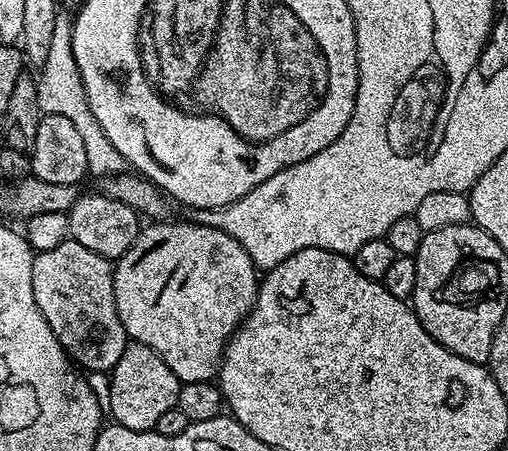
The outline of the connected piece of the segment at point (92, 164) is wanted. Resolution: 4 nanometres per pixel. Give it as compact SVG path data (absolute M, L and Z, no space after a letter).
M58 18L53 27L53 41L50 42L49 57L37 75L37 101L43 115L69 117L73 121L77 133L81 133L81 141L85 145L85 161L87 170L93 176L118 175L124 170L125 164L121 153L113 149L113 141L105 137L101 125L93 117L93 109L89 109L89 101L85 97L85 85L81 81L81 73L77 69L77 61L73 57L71 29L68 20Z

